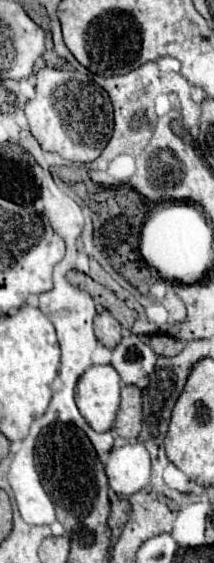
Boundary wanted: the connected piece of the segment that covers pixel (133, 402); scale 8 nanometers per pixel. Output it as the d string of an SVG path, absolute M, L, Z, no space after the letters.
M124 385L122 387L122 401L116 417L114 431L120 437L134 439L140 435L142 429L142 399L140 389L136 385Z

